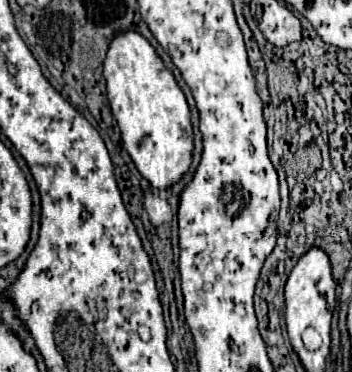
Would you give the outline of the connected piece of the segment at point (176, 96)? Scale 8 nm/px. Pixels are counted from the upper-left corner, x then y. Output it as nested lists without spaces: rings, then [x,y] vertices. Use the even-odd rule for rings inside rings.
[[[136,32],[118,34],[112,40],[104,60],[104,78],[126,152],[152,188],[170,188],[192,166],[194,136],[184,92],[150,42]]]

